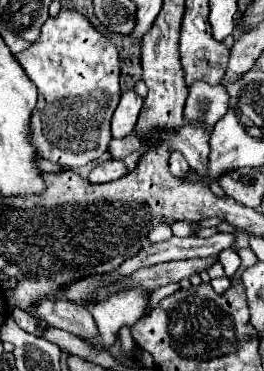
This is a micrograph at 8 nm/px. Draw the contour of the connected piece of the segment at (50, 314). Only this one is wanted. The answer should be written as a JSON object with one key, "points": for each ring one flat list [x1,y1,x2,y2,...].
{"points":[[42,301,36,305,36,313,46,319,52,327,70,331,74,335,82,337,94,337,96,335,96,323,92,319,92,313,88,307,80,307,72,301]]}

